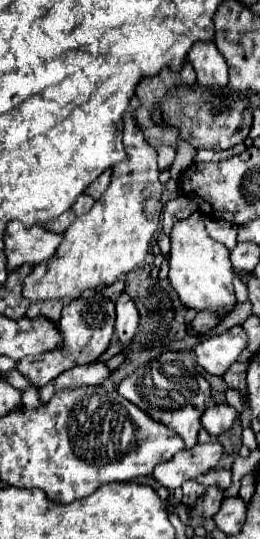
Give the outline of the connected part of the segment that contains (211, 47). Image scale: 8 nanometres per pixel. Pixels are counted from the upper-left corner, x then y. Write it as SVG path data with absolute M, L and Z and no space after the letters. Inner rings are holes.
M197 41L197 45L189 49L187 59L195 67L199 85L227 85L227 63L213 41Z

